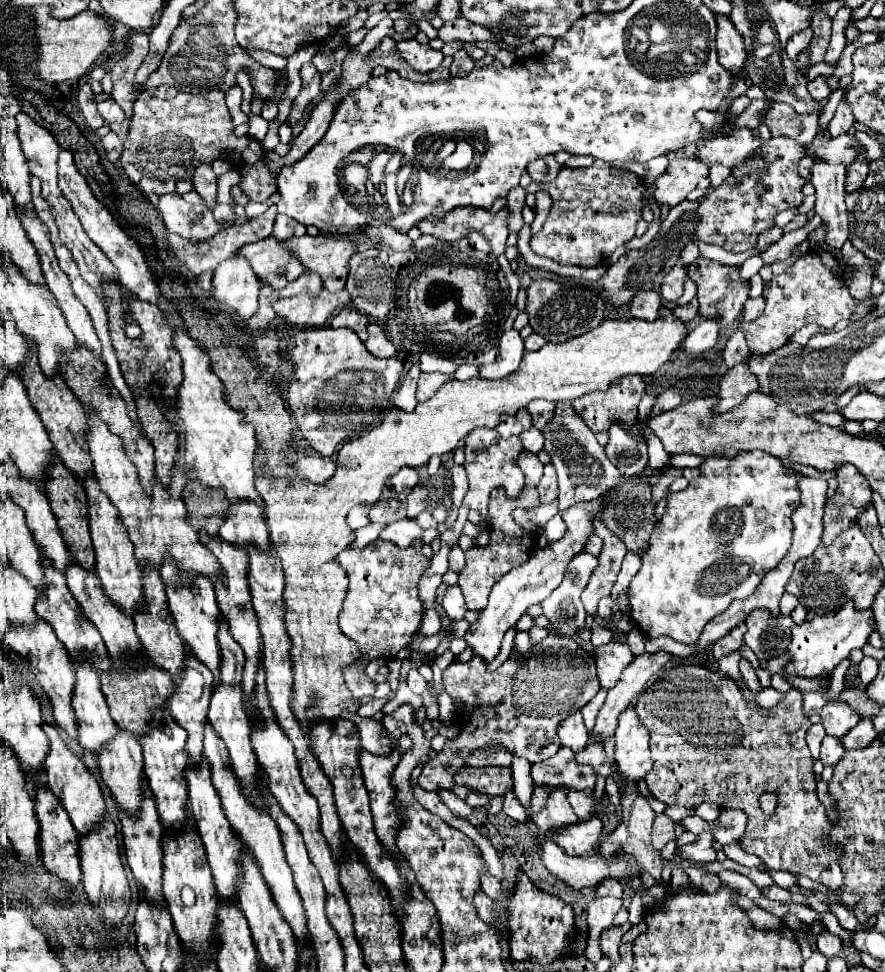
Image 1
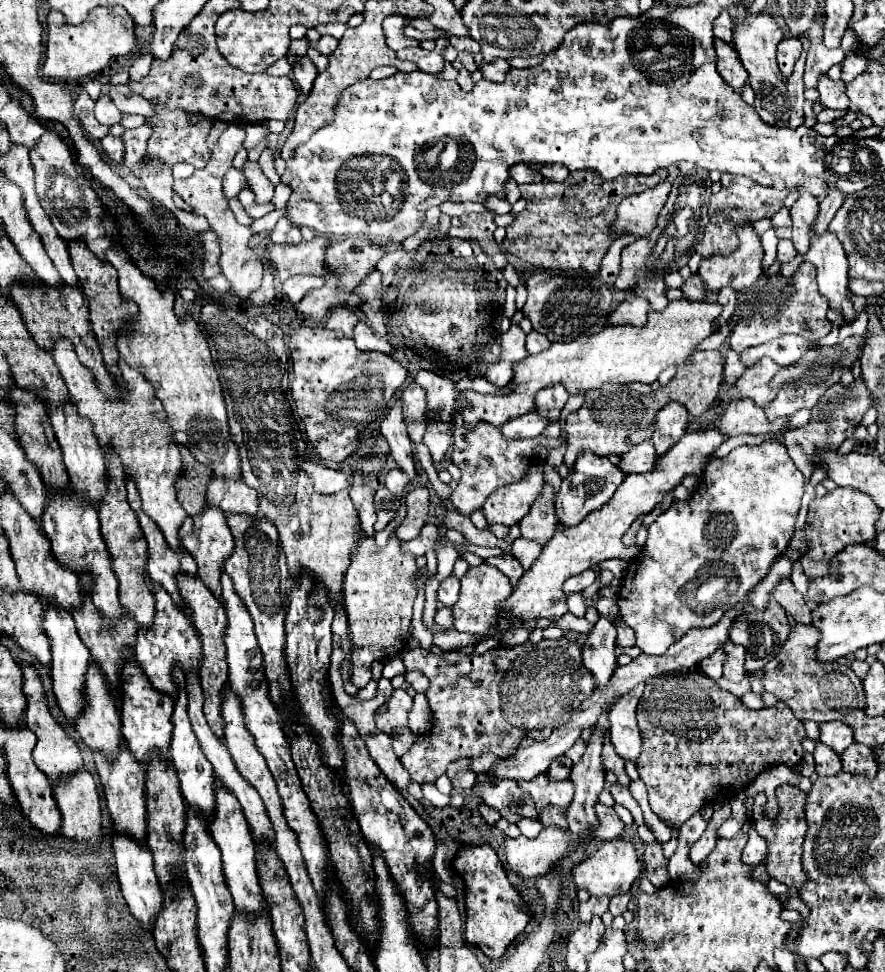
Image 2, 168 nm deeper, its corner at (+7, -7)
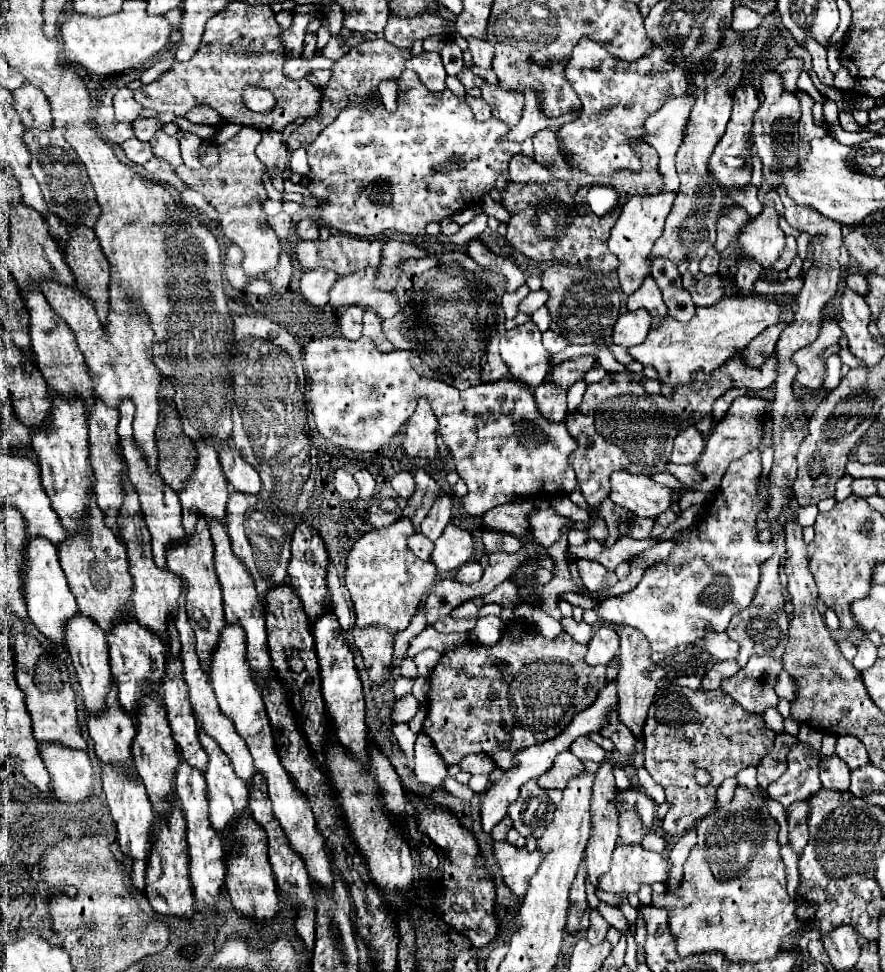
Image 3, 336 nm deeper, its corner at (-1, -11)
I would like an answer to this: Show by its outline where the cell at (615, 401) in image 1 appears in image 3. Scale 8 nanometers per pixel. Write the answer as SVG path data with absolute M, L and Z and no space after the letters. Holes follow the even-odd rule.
M738 353L734 357L734 361L730 361L726 367L722 367L720 371L716 373L696 373L694 375L694 381L690 385L684 385L682 389L676 389L670 397L666 397L666 417L652 417L648 413L650 405L648 403L656 403L656 413L658 413L658 407L662 407L662 403L658 401L664 401L664 397L656 395L650 397L646 391L644 391L644 383L642 383L642 377L638 373L608 373L602 381L598 383L590 383L586 387L586 393L584 393L584 399L582 403L576 407L574 415L568 415L566 417L566 427L570 431L570 435L578 441L578 449L570 455L570 463L576 471L576 477L578 477L578 485L580 485L580 491L584 495L584 499L588 501L588 505L592 509L600 509L600 503L608 497L610 493L610 473L616 471L616 469L628 469L630 473L642 473L642 475L654 475L654 473L664 473L666 471L666 465L670 463L668 457L672 453L672 441L674 437L680 433L680 429L686 429L688 425L694 425L700 433L708 433L710 427L712 427L712 405L718 397L722 397L730 387L748 387L748 389L766 389L774 383L776 379L776 359L774 355L766 361L766 365L762 365L760 369L750 369L750 367L744 367L742 363L742 353Z

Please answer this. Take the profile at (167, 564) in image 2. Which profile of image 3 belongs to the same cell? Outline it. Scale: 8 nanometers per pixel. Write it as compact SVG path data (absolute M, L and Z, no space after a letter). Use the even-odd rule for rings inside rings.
M124 401L120 403L120 423L118 423L118 437L120 437L120 445L124 449L124 459L128 463L128 475L132 485L136 487L138 495L140 495L140 509L142 509L142 517L146 521L146 527L150 531L150 543L152 543L152 551L154 551L154 561L160 569L166 567L166 545L170 543L178 543L186 539L184 527L182 527L182 509L180 509L180 499L178 493L168 487L164 483L164 479L152 471L148 471L148 463L144 461L144 455L140 453L140 449L136 449L136 441L132 437L132 421L134 421L134 405L132 401Z

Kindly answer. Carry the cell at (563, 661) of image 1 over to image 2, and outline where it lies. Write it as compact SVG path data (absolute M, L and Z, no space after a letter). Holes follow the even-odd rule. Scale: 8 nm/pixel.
M566 637L508 649L500 645L484 655L462 655L456 651L432 655L420 647L418 639L410 639L402 661L408 671L418 669L430 679L426 697L434 713L432 737L426 745L412 747L400 759L420 785L434 783L446 771L446 765L460 757L494 753L504 759L516 753L524 737L546 741L596 687L592 673L582 663L580 647Z

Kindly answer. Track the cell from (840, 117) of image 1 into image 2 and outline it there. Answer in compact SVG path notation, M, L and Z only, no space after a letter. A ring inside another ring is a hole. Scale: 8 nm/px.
M826 75L818 81L818 93L820 93L820 103L826 109L836 109L844 111L848 107L848 97L846 97L846 85L844 81L830 81Z

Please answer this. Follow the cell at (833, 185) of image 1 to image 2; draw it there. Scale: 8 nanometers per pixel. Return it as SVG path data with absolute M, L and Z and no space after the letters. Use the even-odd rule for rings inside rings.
M814 225L810 227L810 251L806 255L796 256L791 262L781 264L781 274L785 277L792 276L799 265L803 261L810 261L816 265L818 269L818 287L820 287L820 293L824 297L828 297L830 305L832 307L840 307L844 311L844 319L846 323L852 323L854 321L854 311L852 311L852 303L846 299L846 291L848 291L848 261L846 261L846 253L836 237L836 233L832 231L824 231L822 235L816 233Z

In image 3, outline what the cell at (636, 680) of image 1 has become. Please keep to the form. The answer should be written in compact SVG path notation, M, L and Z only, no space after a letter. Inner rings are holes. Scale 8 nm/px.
M602 761L600 769L596 771L594 781L594 793L592 793L592 837L586 847L586 865L588 865L588 879L598 889L598 879L610 869L610 857L618 843L618 811L614 803L614 775L612 775L612 763Z

